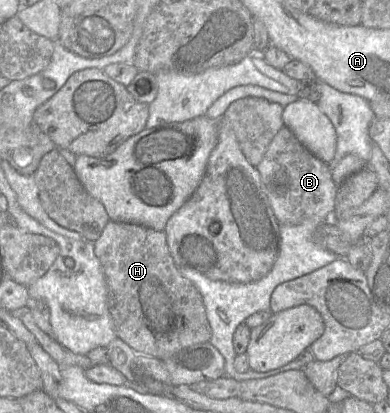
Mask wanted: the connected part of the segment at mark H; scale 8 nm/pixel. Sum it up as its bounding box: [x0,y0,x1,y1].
[93,220,212,360]

